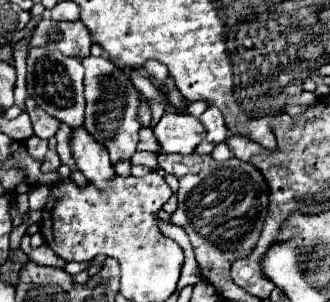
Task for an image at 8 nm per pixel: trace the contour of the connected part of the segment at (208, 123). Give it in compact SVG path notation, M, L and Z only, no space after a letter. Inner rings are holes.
M207 107L207 111L201 115L201 123L205 127L205 137L199 143L199 149L195 149L197 155L207 155L213 151L213 147L227 139L227 125L217 107Z

